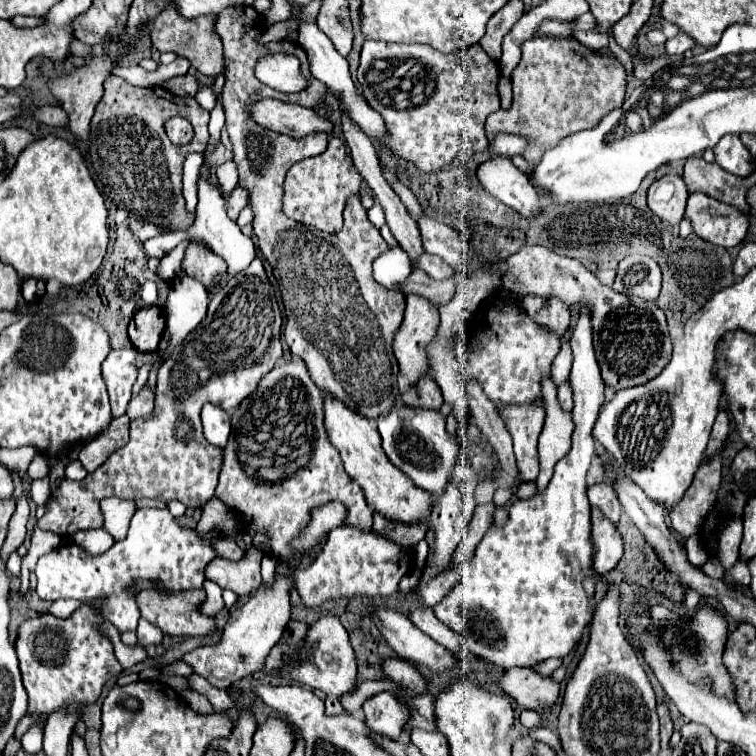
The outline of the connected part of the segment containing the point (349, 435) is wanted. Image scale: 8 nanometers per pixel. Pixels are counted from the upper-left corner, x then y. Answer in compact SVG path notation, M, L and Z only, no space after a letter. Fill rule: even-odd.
M325 395L325 429L331 443L341 453L345 471L363 489L367 503L371 503L379 515L401 523L417 523L429 517L435 505L435 497L429 495L429 491L419 489L407 475L403 475L401 469L389 463L389 457L381 447L381 435L375 423L361 419L355 411L349 411L343 403L337 403L337 399L329 399L329 395Z

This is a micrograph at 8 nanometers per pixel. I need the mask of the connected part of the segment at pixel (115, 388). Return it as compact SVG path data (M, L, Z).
M113 349L105 359L105 383L111 395L113 417L125 413L131 399L133 383L137 381L137 351L135 349Z

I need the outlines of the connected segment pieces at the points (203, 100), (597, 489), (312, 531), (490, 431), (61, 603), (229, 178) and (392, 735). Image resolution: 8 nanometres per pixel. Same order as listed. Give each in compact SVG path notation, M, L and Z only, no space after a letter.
M201 87L201 89L197 91L197 95L195 95L195 101L197 101L203 109L211 111L211 109L213 109L213 101L215 101L213 89L211 89L211 87Z
M595 483L587 489L587 497L589 497L589 503L597 509L601 509L601 513L611 521L611 523L617 523L619 521L619 515L621 515L621 505L617 501L617 495L613 491L611 485L605 485L605 483Z
M327 503L325 507L321 507L321 511L313 511L313 523L309 525L309 531L305 531L305 539L301 539L301 543L317 543L321 535L329 533L333 527L339 527L343 517L345 507L341 507L341 503Z
M475 379L465 381L465 399L469 403L475 425L481 429L489 445L495 449L495 455L499 457L503 471L497 479L497 485L501 487L513 485L517 479L517 461L515 461L515 453L511 447L511 435L505 429L505 423L499 419L495 405L489 403L489 399L485 397L483 389L479 387Z
M59 599L59 601L53 601L51 605L51 613L53 615L59 615L59 617L69 617L79 605L83 605L81 601L75 601L75 599Z
M229 159L227 163L217 167L217 183L221 185L225 195L229 195L235 189L237 181L239 181L239 175L237 175L237 165L233 159Z
M383 691L363 703L365 725L379 735L387 735L389 739L399 739L403 731L403 723L409 719L409 711L395 699L393 693Z

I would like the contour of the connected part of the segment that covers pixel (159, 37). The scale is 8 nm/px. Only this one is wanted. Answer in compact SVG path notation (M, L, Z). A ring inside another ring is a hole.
M173 7L163 9L155 19L153 19L153 33L151 33L151 41L153 47L159 53L165 51L173 51L181 57L187 57L191 61L191 65L205 77L217 77L225 71L225 55L223 55L223 47L221 47L221 39L217 39L217 35L213 35L213 23L215 19L181 19L181 15L177 15L177 11L173 11Z

